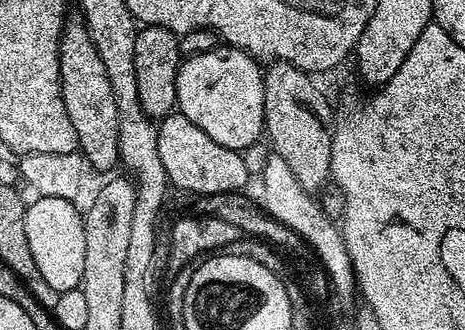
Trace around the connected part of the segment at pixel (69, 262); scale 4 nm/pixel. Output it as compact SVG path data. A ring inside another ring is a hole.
M40 196L34 197L34 202L30 201L25 207L25 235L27 236L27 248L31 252L31 256L35 262L35 268L39 270L39 276L43 278L48 286L55 288L58 292L63 290L76 290L81 285L81 277L83 276L84 268L84 250L85 250L85 224L86 219L79 211L76 210L74 203L68 198L43 198Z

